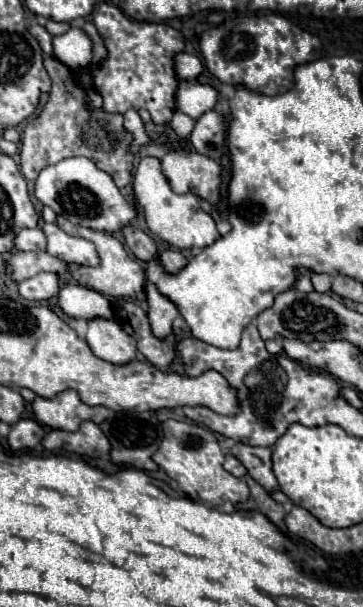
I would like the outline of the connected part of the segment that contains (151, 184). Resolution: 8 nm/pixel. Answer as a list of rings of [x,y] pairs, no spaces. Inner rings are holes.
[[[154,157],[140,159],[134,173],[134,195],[136,195],[136,201],[144,207],[148,229],[162,241],[168,241],[172,247],[178,247],[178,249],[208,247],[220,237],[220,233],[216,231],[214,219],[200,209],[198,197],[194,193],[184,193],[184,195],[174,193],[160,171],[160,161]]]

